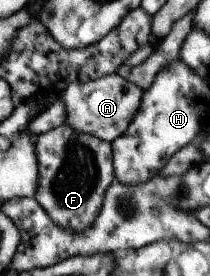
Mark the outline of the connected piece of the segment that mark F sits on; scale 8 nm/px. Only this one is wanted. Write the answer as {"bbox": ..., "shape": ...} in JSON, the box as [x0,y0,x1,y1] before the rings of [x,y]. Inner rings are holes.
{"bbox":[33,124,114,234],"shape":[[[63,124],[36,136],[33,146],[38,170],[33,198],[43,207],[53,224],[61,224],[59,228],[67,226],[65,230],[71,230],[73,234],[83,232],[99,214],[105,190],[114,180],[111,143],[75,132]]]}

